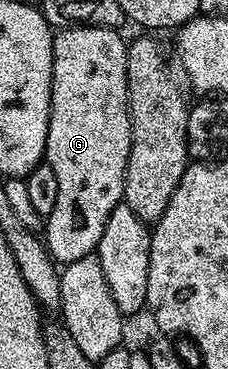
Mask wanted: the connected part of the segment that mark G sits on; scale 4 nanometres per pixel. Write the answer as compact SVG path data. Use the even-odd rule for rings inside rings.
M65 27L55 35L53 45L53 77L51 78L51 112L49 113L49 129L47 130L47 149L45 161L57 173L57 205L53 205L53 213L45 216L47 235L45 246L48 254L56 264L66 265L73 261L81 261L81 257L96 254L101 233L105 233L105 221L113 213L113 209L123 203L123 186L131 148L131 111L127 108L127 43L119 36L120 32L113 27Z

